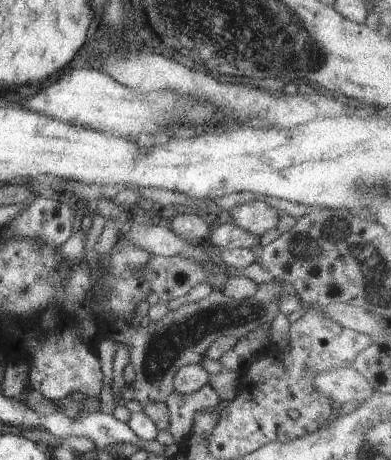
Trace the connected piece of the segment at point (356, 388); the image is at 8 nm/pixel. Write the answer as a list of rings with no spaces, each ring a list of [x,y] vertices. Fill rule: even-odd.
[[[353,367],[330,368],[314,378],[314,388],[340,405],[348,402],[364,403],[375,394],[374,386]]]

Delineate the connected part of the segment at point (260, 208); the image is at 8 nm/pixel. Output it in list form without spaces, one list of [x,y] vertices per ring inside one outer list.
[[[251,200],[230,209],[230,216],[222,216],[222,218],[230,218],[230,220],[237,226],[240,226],[240,228],[244,228],[244,230],[248,230],[248,232],[262,237],[262,235],[266,234],[269,230],[278,227],[280,213],[276,208],[266,204],[263,200]]]

